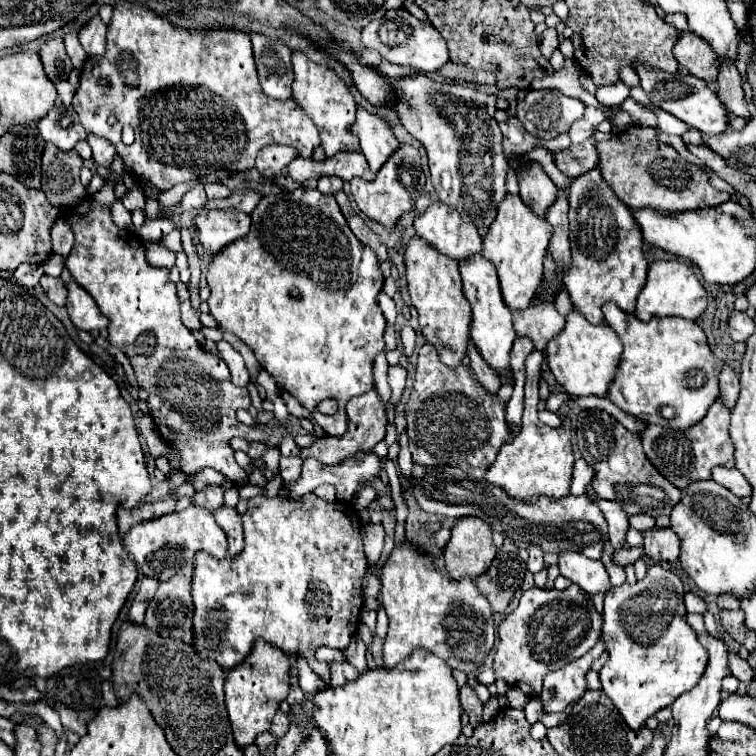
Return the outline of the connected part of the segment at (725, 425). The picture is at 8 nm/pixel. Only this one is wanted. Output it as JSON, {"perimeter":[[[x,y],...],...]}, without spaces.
{"perimeter":[[[717,400],[709,410],[707,416],[691,426],[689,430],[669,430],[661,426],[647,426],[643,432],[639,432],[643,450],[651,464],[665,476],[673,486],[679,490],[685,490],[687,484],[695,480],[709,480],[711,478],[711,468],[715,466],[725,466],[733,468],[735,458],[733,458],[733,444],[729,438],[729,416],[731,412],[721,406]]]}

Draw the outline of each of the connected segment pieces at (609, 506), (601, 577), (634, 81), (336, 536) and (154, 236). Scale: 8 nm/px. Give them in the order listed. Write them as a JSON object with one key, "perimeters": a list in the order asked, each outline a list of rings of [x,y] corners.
{"perimeters":[[[[597,500],[597,506],[601,508],[607,524],[609,524],[609,542],[615,550],[621,550],[625,546],[625,534],[629,530],[629,522],[627,522],[627,514],[623,512],[623,508],[611,500]]],[[[559,552],[557,558],[561,576],[581,586],[587,594],[597,594],[601,590],[607,592],[611,588],[609,574],[601,560],[591,560],[581,552]]],[[[623,66],[623,68],[619,70],[619,80],[621,80],[623,84],[627,84],[627,86],[639,86],[639,78],[635,76],[635,70],[633,70],[631,66]]],[[[312,493],[299,500],[267,500],[255,496],[249,500],[249,508],[241,520],[245,528],[245,550],[237,558],[215,560],[205,552],[195,556],[191,596],[195,606],[193,648],[197,648],[197,656],[217,662],[223,670],[231,670],[251,654],[253,644],[261,638],[287,656],[305,658],[311,670],[321,680],[329,682],[329,664],[321,664],[315,658],[315,650],[321,646],[331,646],[341,652],[347,650],[357,632],[363,606],[361,578],[367,572],[367,560],[363,554],[361,522],[355,508],[345,508],[345,512],[336,510],[334,502]]],[[[157,218],[157,220],[145,220],[145,224],[139,228],[139,236],[145,240],[145,244],[157,242],[161,236],[169,234],[175,230],[175,222],[167,218]]]]}

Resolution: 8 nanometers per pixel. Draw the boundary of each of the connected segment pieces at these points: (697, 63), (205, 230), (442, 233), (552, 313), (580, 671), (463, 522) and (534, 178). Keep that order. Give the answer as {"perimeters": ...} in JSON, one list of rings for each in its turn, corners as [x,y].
{"perimeters":[[[[685,32],[675,44],[673,56],[679,62],[679,66],[683,66],[691,76],[705,80],[707,84],[713,84],[719,74],[719,64],[715,52],[707,46],[709,44],[705,44],[699,36]]],[[[201,210],[195,216],[195,228],[199,232],[199,244],[209,256],[215,256],[221,248],[247,236],[251,226],[251,216],[235,210]]],[[[433,202],[423,216],[415,218],[415,230],[429,246],[455,262],[467,260],[483,248],[477,228],[463,222],[455,208],[443,202]]],[[[545,258],[545,276],[551,282],[551,288],[545,290],[543,302],[539,306],[529,306],[523,312],[513,312],[513,324],[517,336],[527,336],[533,340],[535,348],[545,348],[555,334],[561,332],[565,318],[555,310],[555,304],[551,300],[553,286],[553,274],[555,274],[555,262],[551,258]]],[[[599,640],[585,656],[581,656],[579,660],[563,666],[561,670],[549,672],[545,676],[543,692],[539,694],[539,700],[543,704],[545,714],[563,712],[571,702],[579,700],[585,694],[585,690],[587,690],[585,674],[591,668],[593,660],[597,660],[603,650],[605,650],[605,646]]],[[[465,516],[457,522],[445,546],[445,568],[453,580],[463,576],[475,578],[487,572],[497,554],[491,532],[487,522],[473,516]]],[[[529,160],[527,168],[523,166],[519,172],[519,188],[521,188],[521,200],[537,212],[537,216],[545,218],[547,208],[555,202],[557,188],[551,182],[551,178],[545,174],[541,164]]]]}

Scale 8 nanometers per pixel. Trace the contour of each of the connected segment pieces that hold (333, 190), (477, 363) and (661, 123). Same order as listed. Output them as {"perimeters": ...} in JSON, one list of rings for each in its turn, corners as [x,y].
{"perimeters":[[[[323,176],[323,178],[319,178],[319,184],[317,184],[317,190],[319,192],[323,192],[323,194],[337,194],[339,190],[343,190],[343,180],[339,180],[339,178],[327,178],[327,176]]],[[[469,342],[469,360],[471,360],[471,370],[475,372],[475,378],[479,380],[479,384],[483,384],[483,388],[487,388],[487,392],[499,392],[499,376],[495,370],[491,370],[489,364],[485,364],[485,360],[479,356],[479,350],[475,348],[473,342]]],[[[647,106],[647,108],[657,116],[657,126],[659,126],[663,132],[683,136],[683,134],[689,130],[689,126],[687,126],[687,124],[683,124],[679,118],[675,118],[675,116],[667,114],[665,110],[659,110],[659,108],[655,108],[655,106]]]]}

